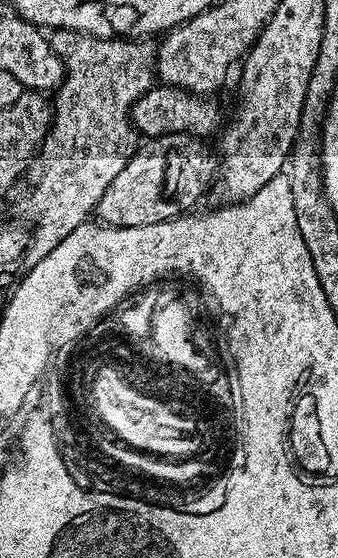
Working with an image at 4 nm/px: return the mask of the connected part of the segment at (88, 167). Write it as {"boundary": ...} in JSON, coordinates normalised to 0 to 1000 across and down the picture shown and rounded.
{"boundary":[[[192,48],[157,54],[142,63],[142,77],[154,84],[157,95],[183,109],[189,143],[178,147],[175,156],[163,158],[160,172],[166,170],[166,177],[151,179],[154,226],[142,229],[136,246],[118,254],[118,269],[107,272],[77,308],[80,326],[95,326],[83,335],[83,344],[71,349],[71,385],[86,392],[80,398],[89,401],[89,427],[83,443],[71,450],[65,471],[83,482],[112,475],[112,468],[124,468],[124,461],[136,461],[136,453],[157,450],[183,432],[195,432],[195,425],[207,425],[207,418],[219,418],[219,410],[231,410],[231,403],[257,400],[275,391],[290,360],[302,360],[302,346],[314,346],[325,324],[337,324],[337,317],[349,317],[349,310],[367,301],[373,289],[385,289],[385,281],[396,281],[408,262],[408,237],[402,226],[391,220],[391,190],[402,186],[408,174],[429,170],[456,154],[462,90],[467,86],[459,75],[429,73],[426,70],[305,70],[302,66],[257,63],[240,56],[210,56]]]}

